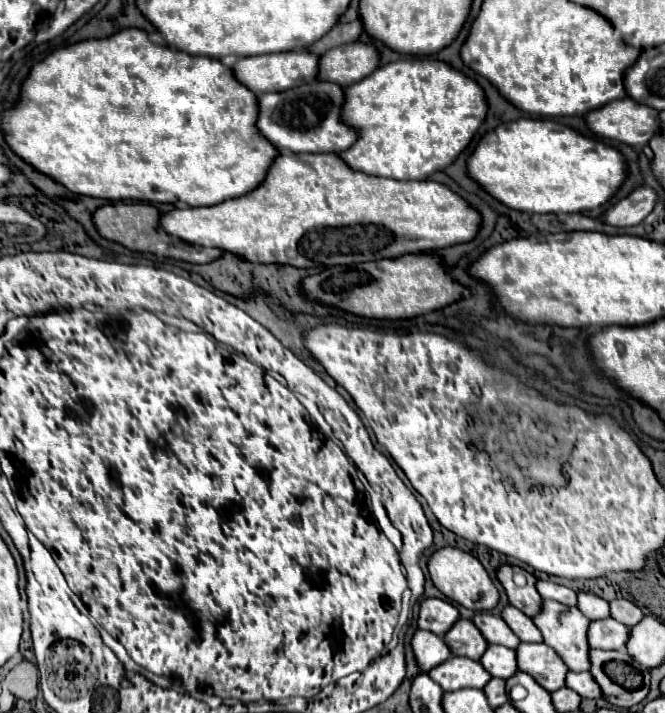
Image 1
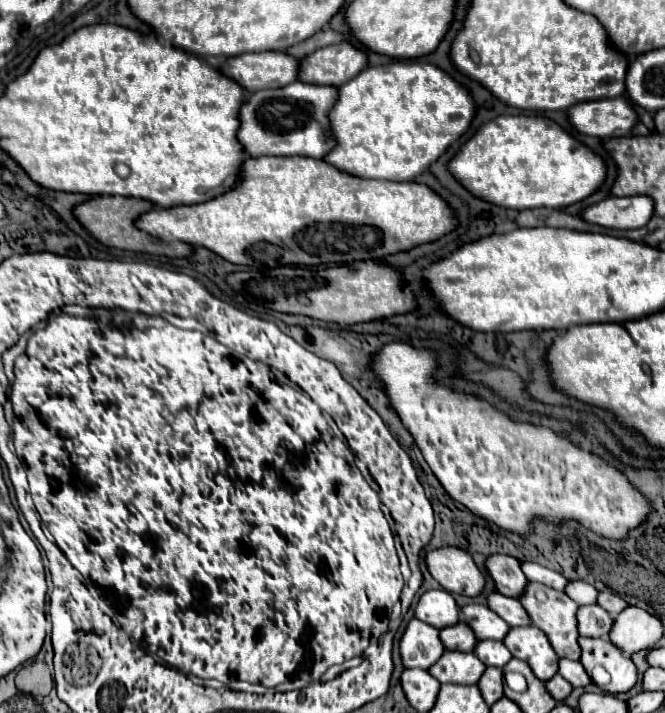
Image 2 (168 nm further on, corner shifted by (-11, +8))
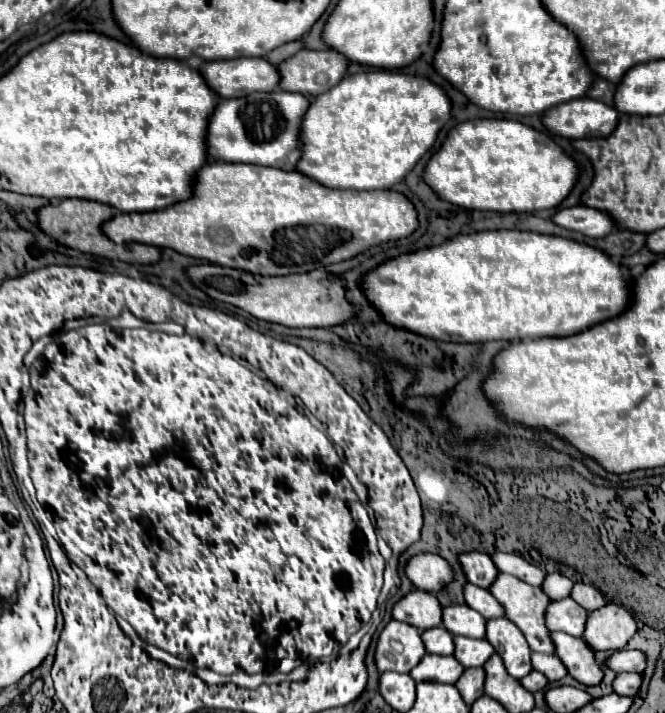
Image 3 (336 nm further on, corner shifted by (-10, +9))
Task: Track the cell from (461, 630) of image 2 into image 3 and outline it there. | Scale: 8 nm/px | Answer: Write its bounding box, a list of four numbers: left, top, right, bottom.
[422,626,454,654]

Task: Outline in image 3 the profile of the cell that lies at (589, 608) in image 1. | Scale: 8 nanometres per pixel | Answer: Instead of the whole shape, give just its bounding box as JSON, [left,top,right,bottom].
[542,574,574,600]

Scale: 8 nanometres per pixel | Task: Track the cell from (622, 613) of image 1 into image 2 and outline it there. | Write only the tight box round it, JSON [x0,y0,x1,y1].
[597,591,627,615]

